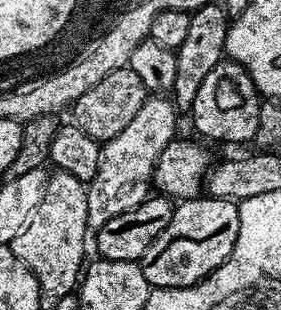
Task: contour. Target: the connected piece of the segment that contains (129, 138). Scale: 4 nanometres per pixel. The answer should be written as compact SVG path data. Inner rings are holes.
M165 95L146 96L143 107L115 135L115 139L101 145L101 158L92 179L87 182L87 219L90 230L96 231L103 223L111 223L115 215L123 215L150 196L153 185L153 172L159 155L178 136L177 116L179 110L172 100Z

